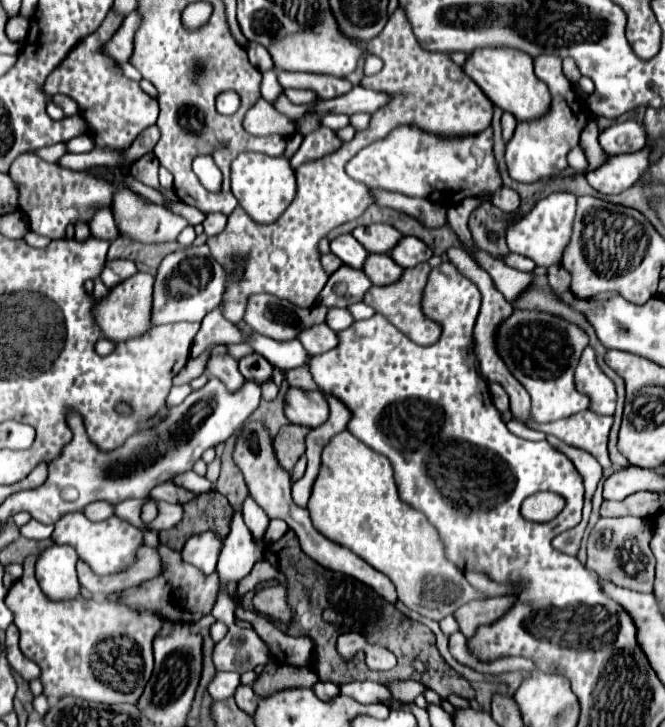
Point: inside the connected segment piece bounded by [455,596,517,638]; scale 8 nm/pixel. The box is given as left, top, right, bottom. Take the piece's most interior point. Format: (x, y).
(471, 616)

